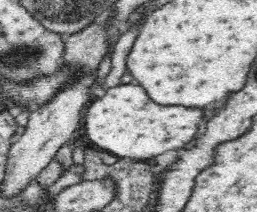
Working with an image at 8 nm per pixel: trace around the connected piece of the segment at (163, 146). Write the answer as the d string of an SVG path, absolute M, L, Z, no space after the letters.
M119 85L87 105L85 131L96 150L107 151L118 158L152 161L156 155L185 148L183 145L193 141L201 117L203 113L197 107L161 107L153 103L141 85Z

